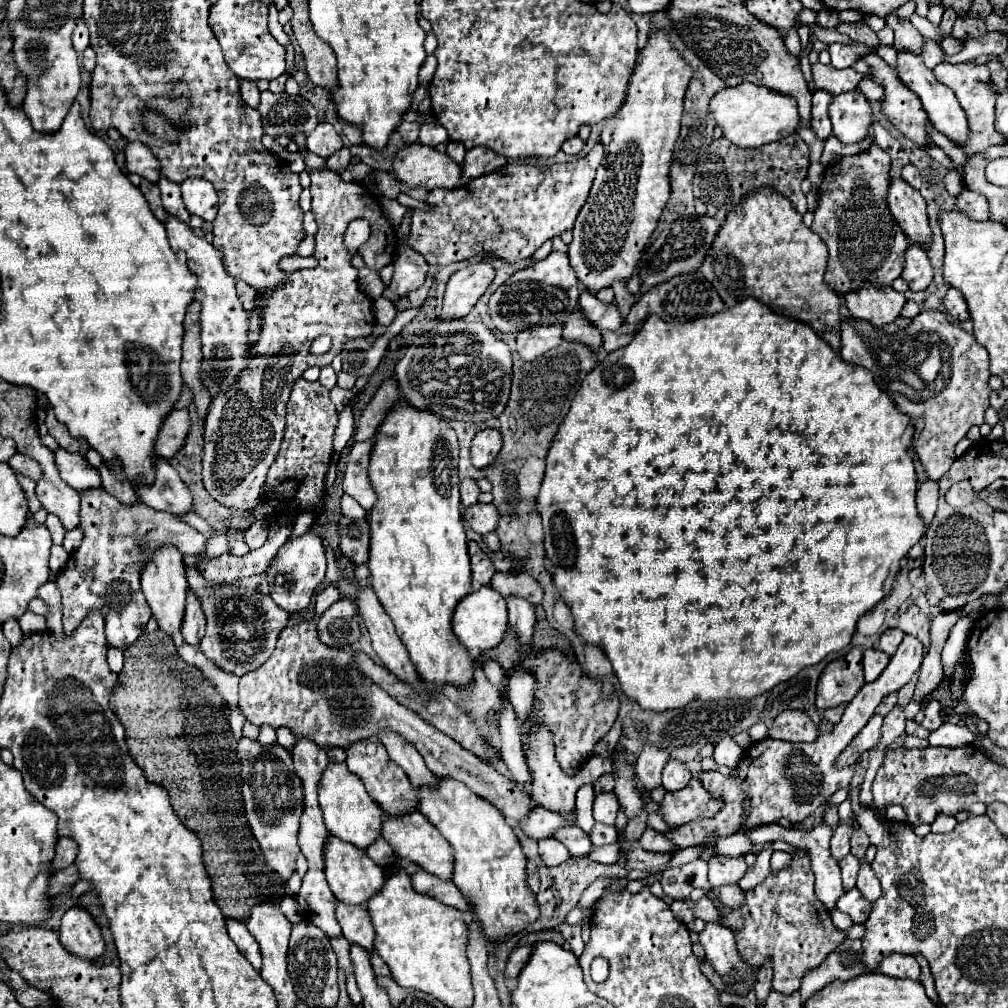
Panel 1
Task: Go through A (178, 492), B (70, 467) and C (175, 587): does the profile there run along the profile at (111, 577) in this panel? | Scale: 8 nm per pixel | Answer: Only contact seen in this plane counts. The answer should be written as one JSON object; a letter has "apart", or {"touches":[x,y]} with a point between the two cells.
{"A":{"touches":[156,509]},"B":{"touches":[90,489]},"C":{"touches":[145,565]}}

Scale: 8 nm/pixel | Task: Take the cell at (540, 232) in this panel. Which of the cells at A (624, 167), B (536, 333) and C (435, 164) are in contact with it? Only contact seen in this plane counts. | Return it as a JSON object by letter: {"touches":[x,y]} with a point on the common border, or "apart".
{"A":{"touches":[592,183]},"B":"apart","C":{"touches":[444,188]}}

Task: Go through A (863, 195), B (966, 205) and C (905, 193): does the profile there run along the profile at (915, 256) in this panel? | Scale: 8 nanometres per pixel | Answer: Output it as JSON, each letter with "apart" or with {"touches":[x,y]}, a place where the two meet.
{"A":{"touches":[902,258]},"B":"apart","C":{"touches":[919,243]}}

